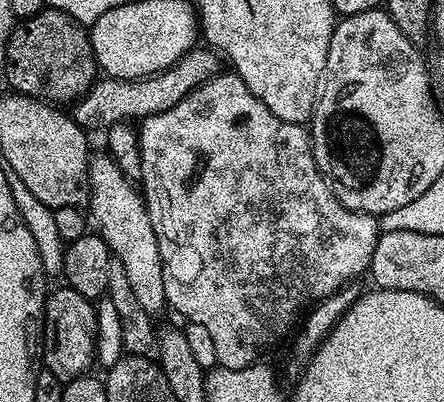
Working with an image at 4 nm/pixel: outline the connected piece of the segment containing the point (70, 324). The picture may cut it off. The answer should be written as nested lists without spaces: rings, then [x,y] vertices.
[[[60,287],[48,294],[45,299],[45,328],[43,330],[43,365],[61,381],[72,381],[90,372],[89,364],[97,353],[97,313],[93,310],[94,302],[90,298],[79,295],[79,291],[68,287]]]

